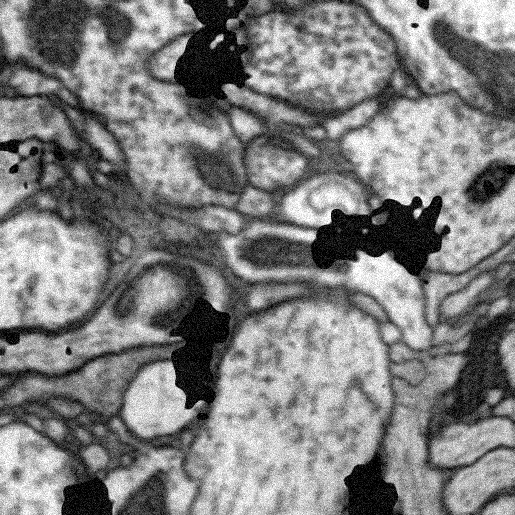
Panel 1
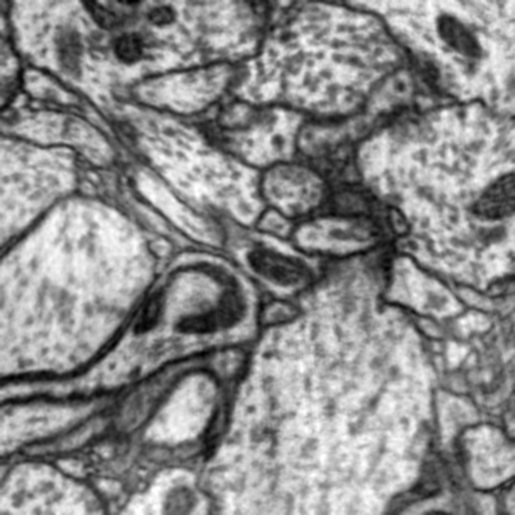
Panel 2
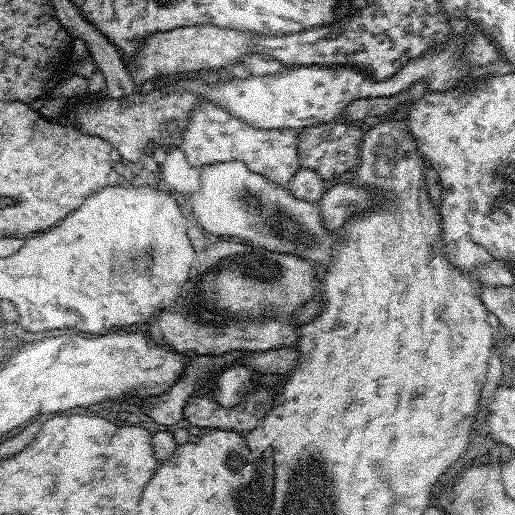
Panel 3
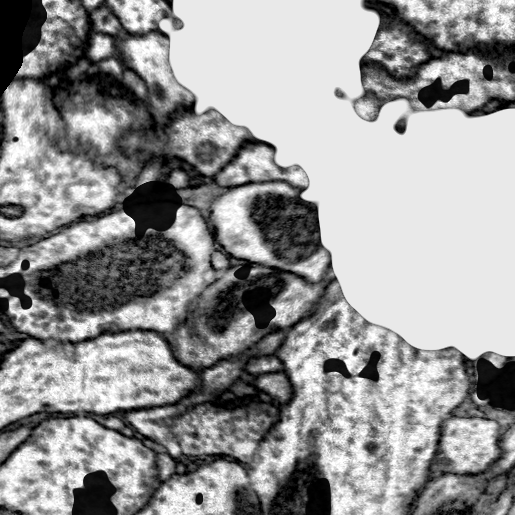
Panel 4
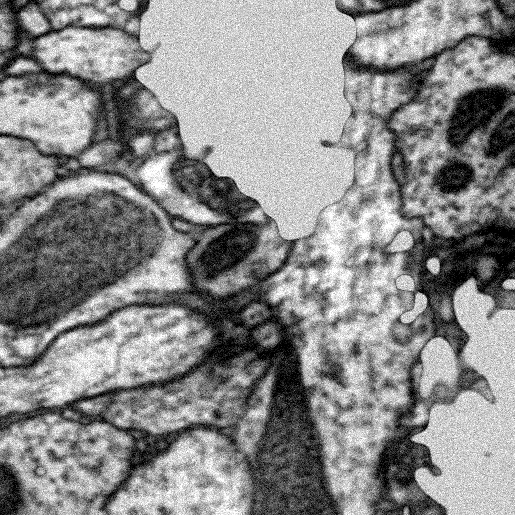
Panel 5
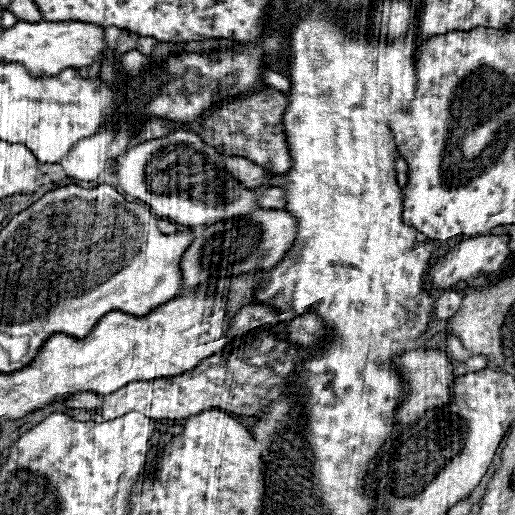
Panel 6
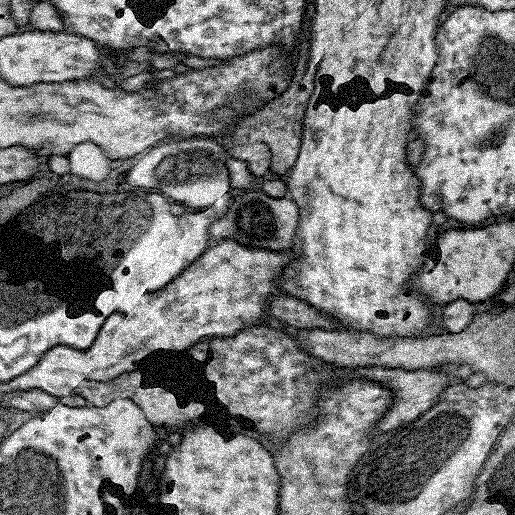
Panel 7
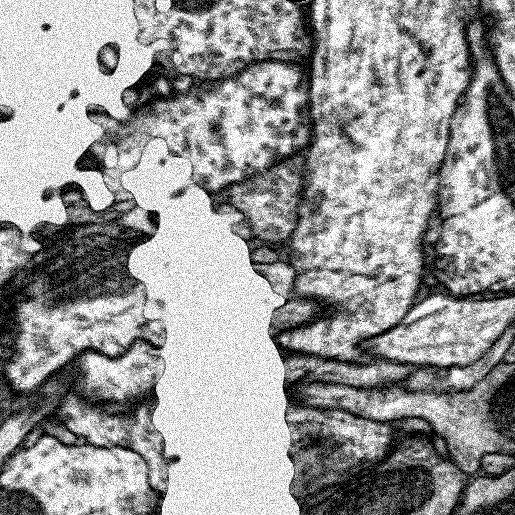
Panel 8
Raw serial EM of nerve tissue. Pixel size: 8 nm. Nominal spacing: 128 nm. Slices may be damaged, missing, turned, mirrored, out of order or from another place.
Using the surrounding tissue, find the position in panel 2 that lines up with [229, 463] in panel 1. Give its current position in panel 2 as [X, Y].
[245, 482]

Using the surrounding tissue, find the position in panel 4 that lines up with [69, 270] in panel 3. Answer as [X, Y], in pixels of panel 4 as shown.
[64, 279]

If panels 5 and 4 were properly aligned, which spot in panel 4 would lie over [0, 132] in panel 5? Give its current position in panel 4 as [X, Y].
[49, 145]

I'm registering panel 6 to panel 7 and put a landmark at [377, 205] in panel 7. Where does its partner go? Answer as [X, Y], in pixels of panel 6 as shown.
[375, 209]

